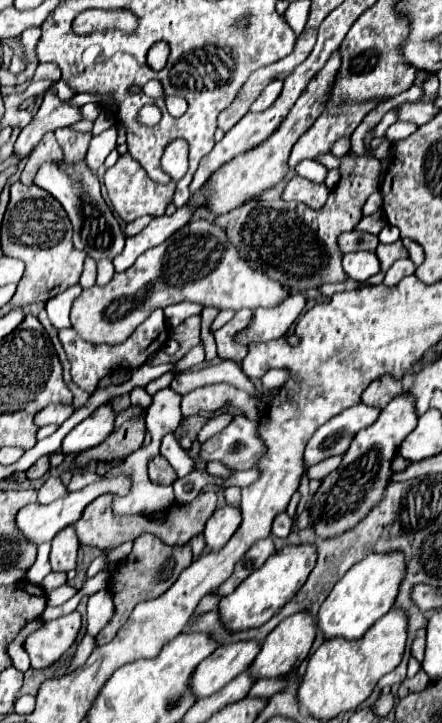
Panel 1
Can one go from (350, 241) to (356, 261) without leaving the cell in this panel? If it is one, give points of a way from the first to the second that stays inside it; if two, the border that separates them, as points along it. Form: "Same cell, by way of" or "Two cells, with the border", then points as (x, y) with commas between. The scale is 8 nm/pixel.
Two cells, with the border (344, 255), (358, 251), (376, 252)

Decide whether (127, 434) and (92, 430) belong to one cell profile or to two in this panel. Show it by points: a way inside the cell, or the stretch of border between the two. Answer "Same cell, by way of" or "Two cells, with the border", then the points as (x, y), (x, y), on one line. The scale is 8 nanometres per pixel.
Two cells, with the border (75, 456), (82, 454), (83, 452), (86, 452), (89, 448), (98, 446), (99, 444), (101, 444), (101, 442), (104, 442), (114, 432)

